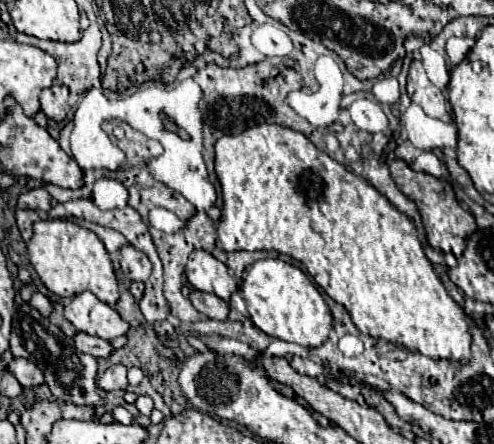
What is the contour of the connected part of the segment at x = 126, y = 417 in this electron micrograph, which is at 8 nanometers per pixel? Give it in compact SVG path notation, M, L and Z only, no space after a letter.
M118 405L118 407L112 409L112 417L114 417L118 423L122 423L122 425L130 425L130 423L134 421L132 413L130 413L126 407L122 407L122 405Z

